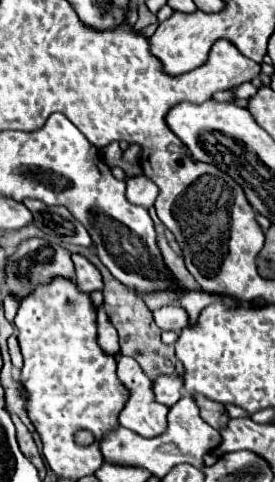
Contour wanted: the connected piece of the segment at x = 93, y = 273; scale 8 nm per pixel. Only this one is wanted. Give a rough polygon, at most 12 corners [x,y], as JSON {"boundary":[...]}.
{"boundary":[[72,253],[76,281],[84,293],[102,289],[100,271],[80,253]]}

